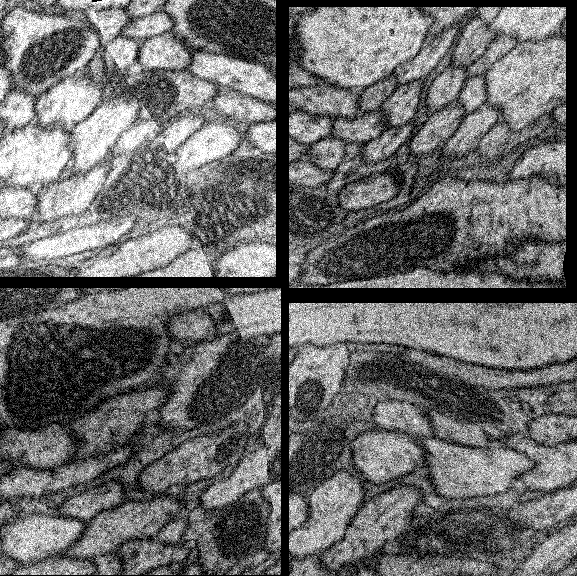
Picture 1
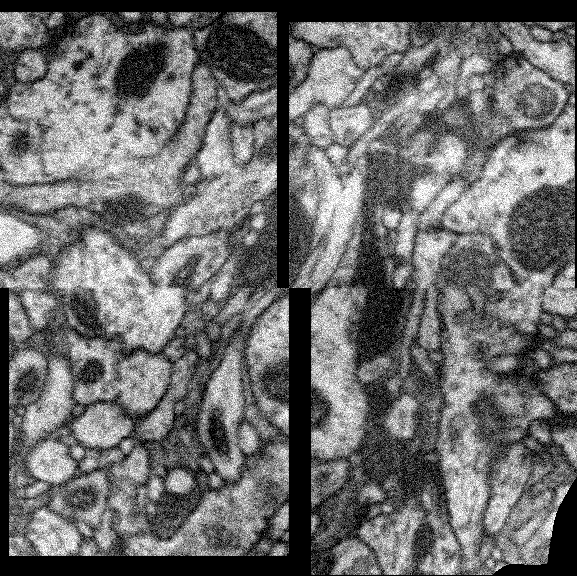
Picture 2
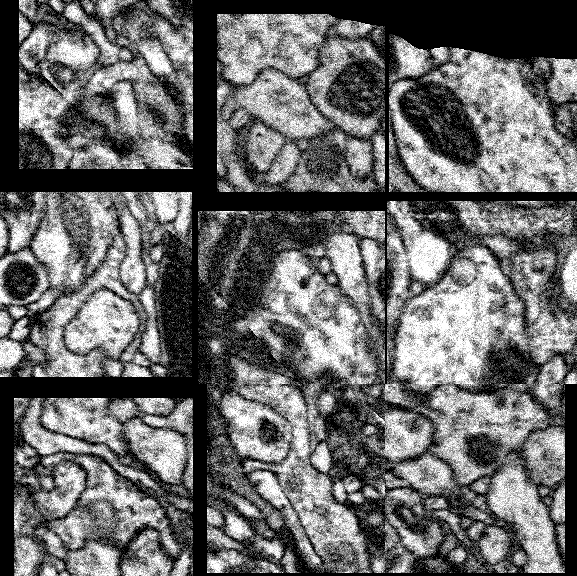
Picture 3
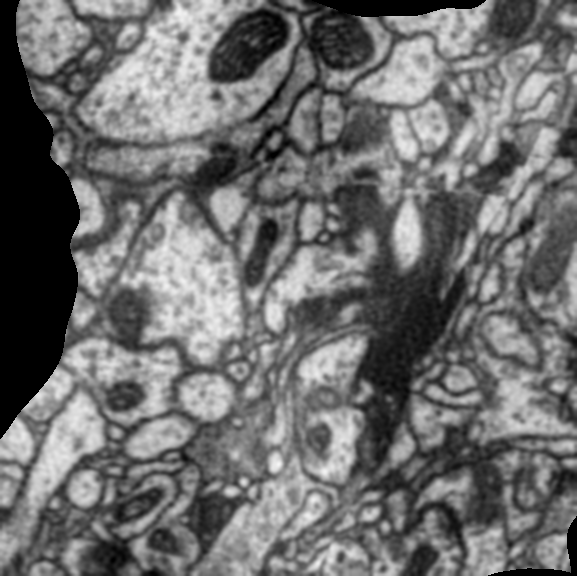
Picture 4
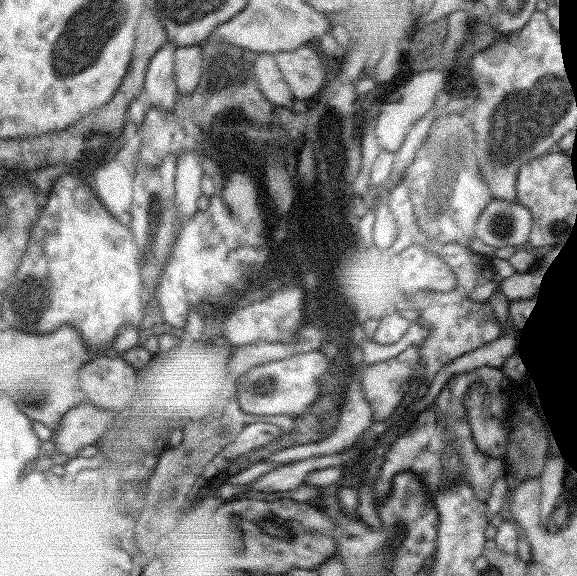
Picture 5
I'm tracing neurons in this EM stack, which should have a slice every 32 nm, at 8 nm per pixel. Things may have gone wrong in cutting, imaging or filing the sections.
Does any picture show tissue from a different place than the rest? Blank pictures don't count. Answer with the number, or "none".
1

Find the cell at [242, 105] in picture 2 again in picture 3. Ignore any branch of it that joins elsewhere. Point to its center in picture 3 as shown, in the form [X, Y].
[279, 102]

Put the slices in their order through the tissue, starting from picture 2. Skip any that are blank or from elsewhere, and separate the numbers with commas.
2, 4, 5, 3

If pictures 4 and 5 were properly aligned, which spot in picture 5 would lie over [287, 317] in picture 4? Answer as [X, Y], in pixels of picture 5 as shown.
[187, 308]

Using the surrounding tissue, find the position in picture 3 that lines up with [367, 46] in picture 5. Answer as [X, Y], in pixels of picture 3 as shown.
[221, 147]

